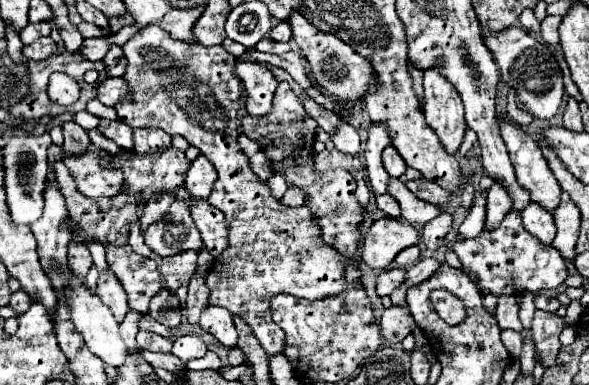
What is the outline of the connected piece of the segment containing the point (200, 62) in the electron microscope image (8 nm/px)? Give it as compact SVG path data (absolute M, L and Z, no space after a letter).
M156 25L140 29L132 41L124 47L124 57L128 61L124 79L128 83L128 97L118 101L116 113L118 119L132 129L136 127L158 127L168 135L182 135L190 145L198 147L198 151L214 163L218 171L218 179L212 187L208 203L220 209L226 215L230 225L230 247L214 261L208 287L210 287L210 305L226 307L230 313L242 315L246 323L250 323L254 335L260 339L264 351L268 355L282 353L284 347L284 331L273 323L270 312L270 299L278 293L288 293L304 299L322 299L330 295L338 295L346 289L344 255L336 253L332 247L324 245L320 239L320 231L316 223L310 219L310 211L306 207L284 207L270 195L266 183L262 183L250 169L248 157L242 153L238 145L238 109L240 109L240 81L234 75L236 57L232 57L222 45L206 47L198 43L182 43L170 39L166 31Z

